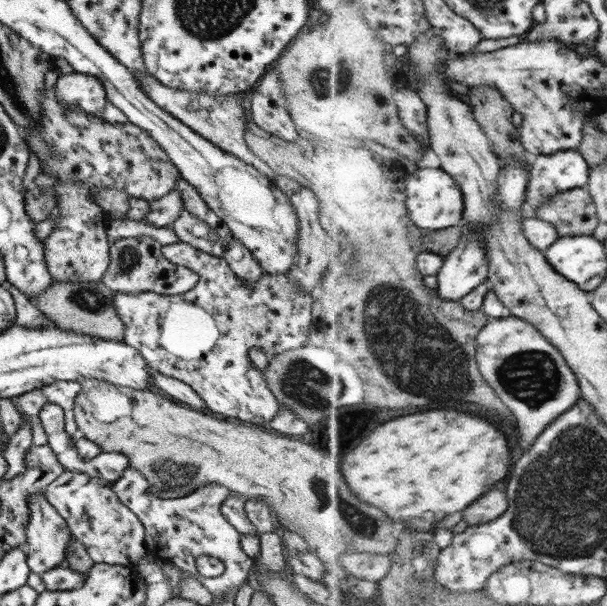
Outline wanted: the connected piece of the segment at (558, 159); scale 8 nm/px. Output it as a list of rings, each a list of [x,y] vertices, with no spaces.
[[[579,149],[561,150],[549,155],[534,157],[530,169],[528,197],[521,211],[523,219],[535,218],[537,208],[540,208],[540,205],[544,204],[549,196],[555,196],[556,193],[563,193],[575,188],[587,188],[590,171],[591,166]]]

